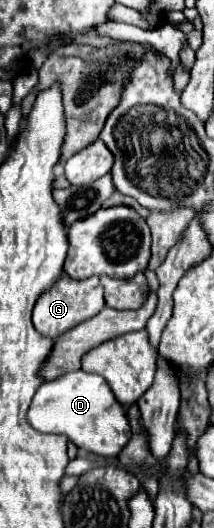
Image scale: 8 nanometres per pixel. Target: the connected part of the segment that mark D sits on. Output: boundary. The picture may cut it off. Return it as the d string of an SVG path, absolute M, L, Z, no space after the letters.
M84 370L68 372L56 380L44 382L32 398L28 422L38 432L64 434L80 450L106 458L116 458L128 444L128 434L132 434L128 430L128 418L124 418L124 406L120 406L116 398L112 398L112 390L106 380Z

